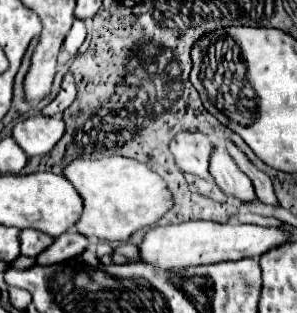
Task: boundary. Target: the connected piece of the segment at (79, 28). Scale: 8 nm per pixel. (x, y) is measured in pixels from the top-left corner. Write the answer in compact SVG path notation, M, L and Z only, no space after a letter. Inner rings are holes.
M75 20L73 26L71 26L71 30L69 30L69 34L67 34L65 40L63 40L63 50L69 52L71 56L75 56L77 50L79 50L79 46L81 46L83 40L85 40L85 34L87 34L85 24L83 24L81 20Z

